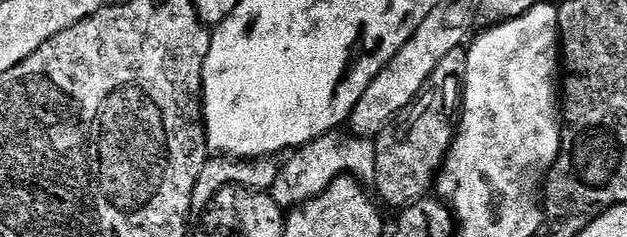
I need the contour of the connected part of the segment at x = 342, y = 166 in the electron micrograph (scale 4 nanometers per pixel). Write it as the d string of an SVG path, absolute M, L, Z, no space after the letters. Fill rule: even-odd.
M331 132L306 146L299 146L296 152L287 157L291 158L286 163L284 161L281 163L275 184L268 191L278 206L293 208L299 202L315 198L328 184L332 184L334 178L341 178L345 174L366 184L373 183L376 172L376 152L373 141L369 137L341 138L340 135L341 133Z

